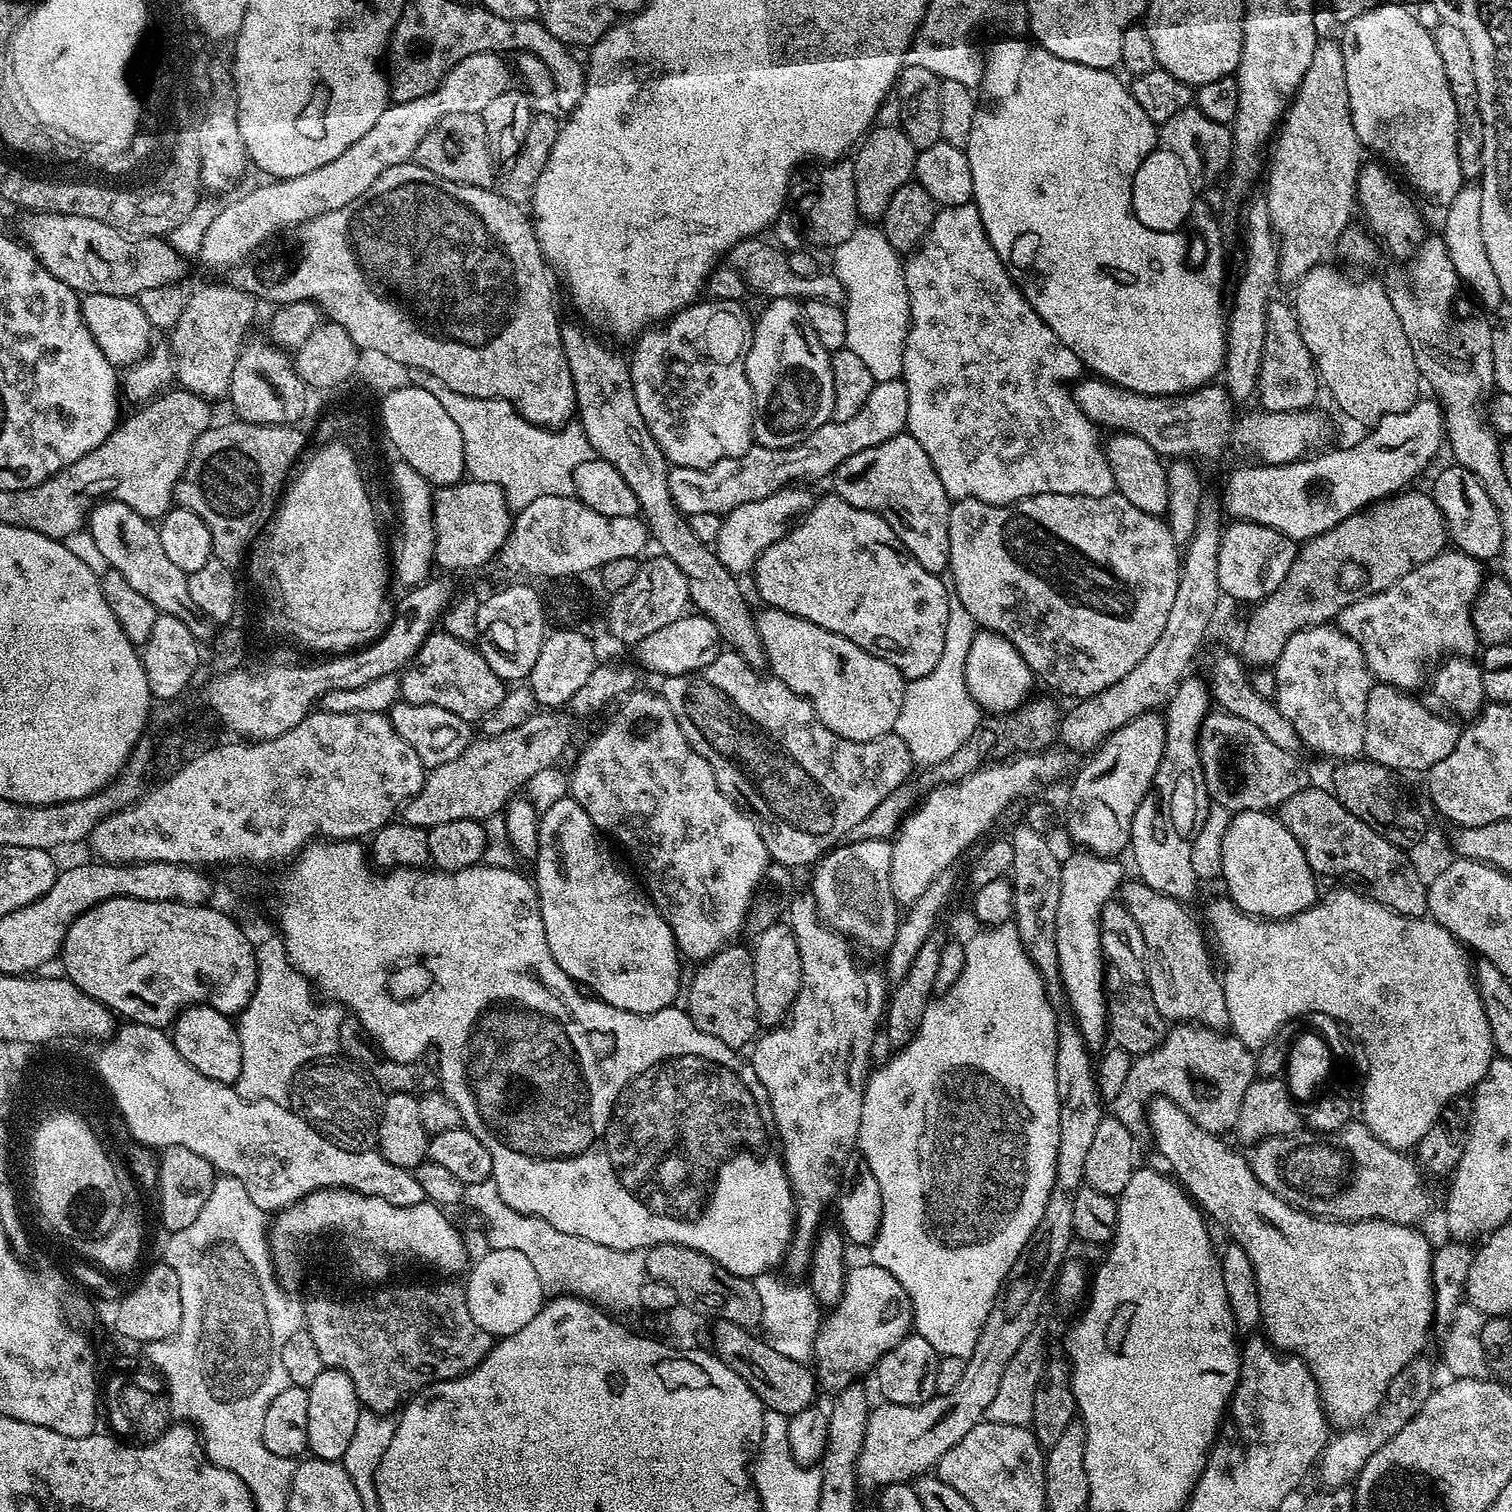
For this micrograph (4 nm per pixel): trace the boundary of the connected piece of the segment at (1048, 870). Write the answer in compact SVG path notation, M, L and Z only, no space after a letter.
M1023 822L1017 823L1016 829L1010 833L1012 842L1012 914L1016 925L1016 933L1034 966L1044 979L1044 989L1048 1001L1053 1008L1065 1007L1064 986L1060 982L1058 966L1058 950L1056 946L1056 915L1058 914L1058 894L1062 894L1062 870L1047 846L1047 836L1038 834L1038 830L1030 830Z

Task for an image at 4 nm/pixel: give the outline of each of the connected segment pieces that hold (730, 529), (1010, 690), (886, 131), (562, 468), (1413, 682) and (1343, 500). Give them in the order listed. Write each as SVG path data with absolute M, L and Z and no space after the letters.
M789 486L770 494L766 498L758 498L754 502L746 502L734 510L730 510L721 521L714 551L718 562L726 566L734 574L751 573L756 567L758 558L774 542L781 540L786 533L808 515L814 503L814 496L804 486Z
M977 631L968 655L964 677L974 702L988 714L1013 712L1015 708L1027 704L1033 695L1034 677L1030 666L1026 666L1022 654L1018 654L1012 643L998 632Z
M899 126L880 127L873 127L865 135L862 143L855 149L852 160L858 210L861 217L868 222L876 222L883 217L886 206L890 206L890 198L894 198L894 190L913 179L916 170L918 149L912 145L910 138L906 138L904 129Z
M408 368L406 374L407 383L434 394L434 398L446 406L446 414L454 418L458 430L462 430L467 475L474 480L494 482L494 486L507 494L509 508L525 508L534 502L534 498L546 494L573 495L572 475L584 460L591 460L594 456L579 423L569 422L559 431L540 428L527 420L509 400L463 396L421 368Z
M1439 552L1410 574L1402 574L1394 586L1346 606L1340 611L1338 627L1360 644L1368 669L1379 683L1416 690L1412 688L1423 682L1428 664L1435 665L1449 654L1467 658L1477 655L1472 605L1486 579L1486 572L1480 568L1481 561L1465 552Z
M1421 398L1414 406L1410 406L1410 410L1386 414L1365 431L1368 433L1357 444L1352 444L1349 448L1336 448L1333 452L1321 451L1316 454L1321 456L1313 455L1311 458L1295 460L1292 464L1257 463L1256 468L1238 469L1224 488L1223 511L1244 522L1270 526L1283 536L1289 536L1293 542L1313 540L1315 536L1338 526L1338 522L1350 518L1355 512L1363 512L1365 508L1407 489L1411 485L1408 483L1435 458L1440 444L1442 448L1445 443L1446 431L1441 405L1435 399L1432 400Z

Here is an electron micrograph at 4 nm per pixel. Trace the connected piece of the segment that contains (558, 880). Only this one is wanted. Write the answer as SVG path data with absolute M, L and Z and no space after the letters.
M571 795L563 796L554 802L554 806L543 809L539 822L534 883L540 898L542 926L546 926L546 942L550 942L554 962L558 962L558 966L562 966L577 985L618 1010L648 1016L651 1012L673 1007L677 1003L676 995L682 992L682 957L676 951L674 934L666 918L662 918L659 910L638 887L637 881L632 881L616 865L611 850L604 845L605 837L600 829Z

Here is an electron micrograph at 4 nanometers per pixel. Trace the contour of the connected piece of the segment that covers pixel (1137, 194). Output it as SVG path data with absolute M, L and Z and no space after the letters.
M1158 126L1156 146L1143 160L1143 166L1136 172L1131 186L1132 213L1148 230L1179 231L1182 226L1180 224L1189 219L1196 203L1197 196L1194 191L1196 191L1195 184L1180 174L1175 153L1172 152L1172 148L1168 148L1168 144L1164 144L1164 129Z

